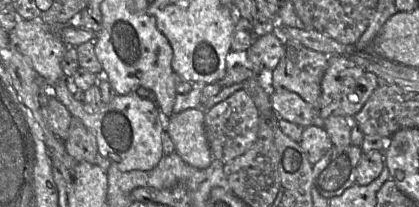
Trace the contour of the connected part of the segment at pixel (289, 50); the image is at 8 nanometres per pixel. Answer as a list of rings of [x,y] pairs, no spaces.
[[[283,39],[284,52],[277,66],[268,73],[270,89],[284,88],[297,93],[315,109],[321,94],[321,80],[327,67],[328,55],[312,50],[292,39]]]

